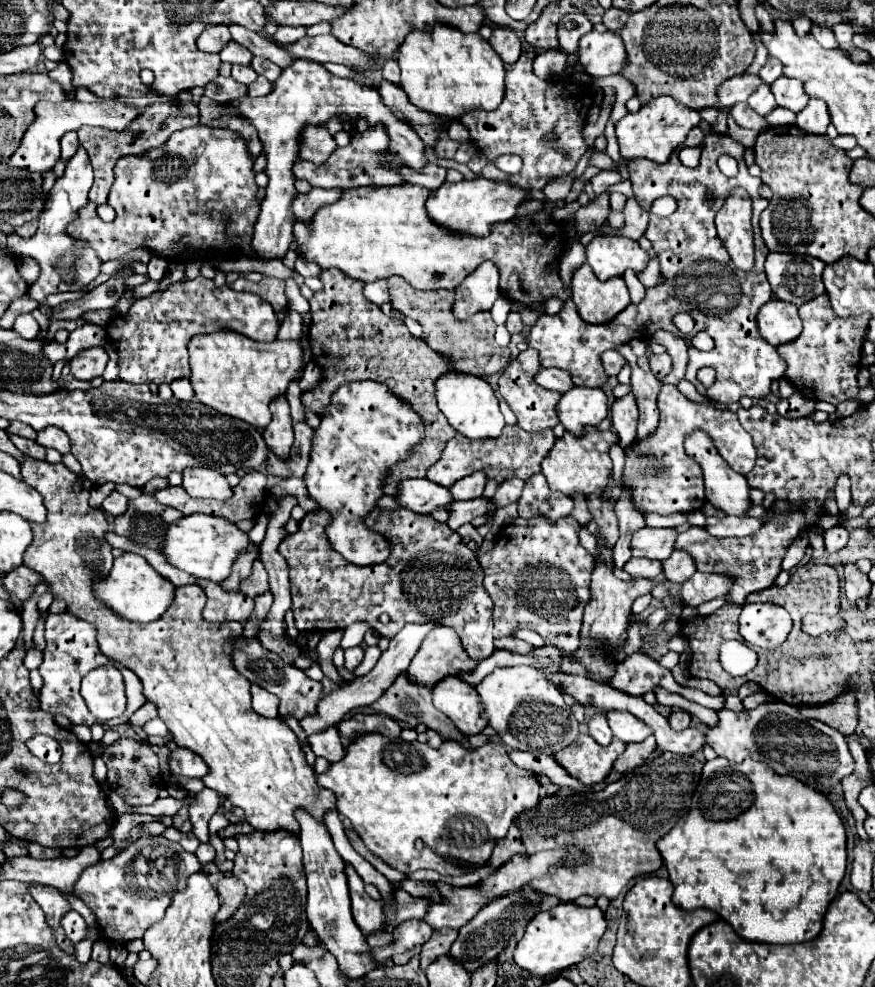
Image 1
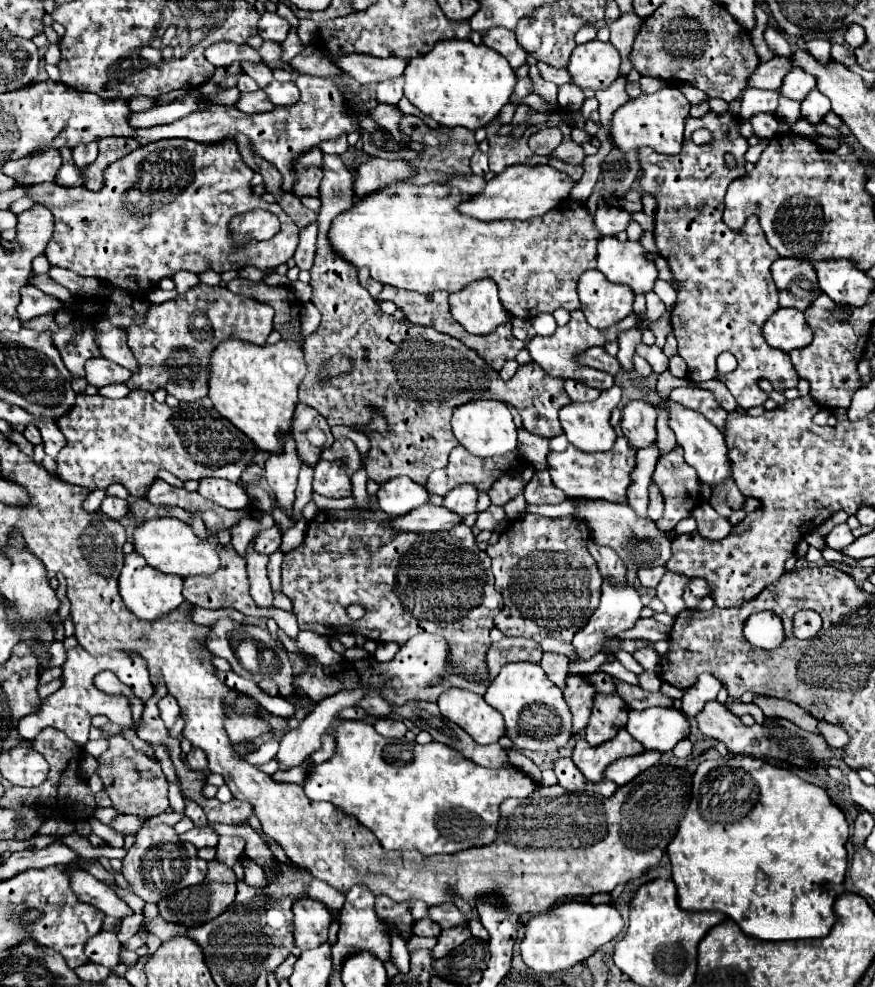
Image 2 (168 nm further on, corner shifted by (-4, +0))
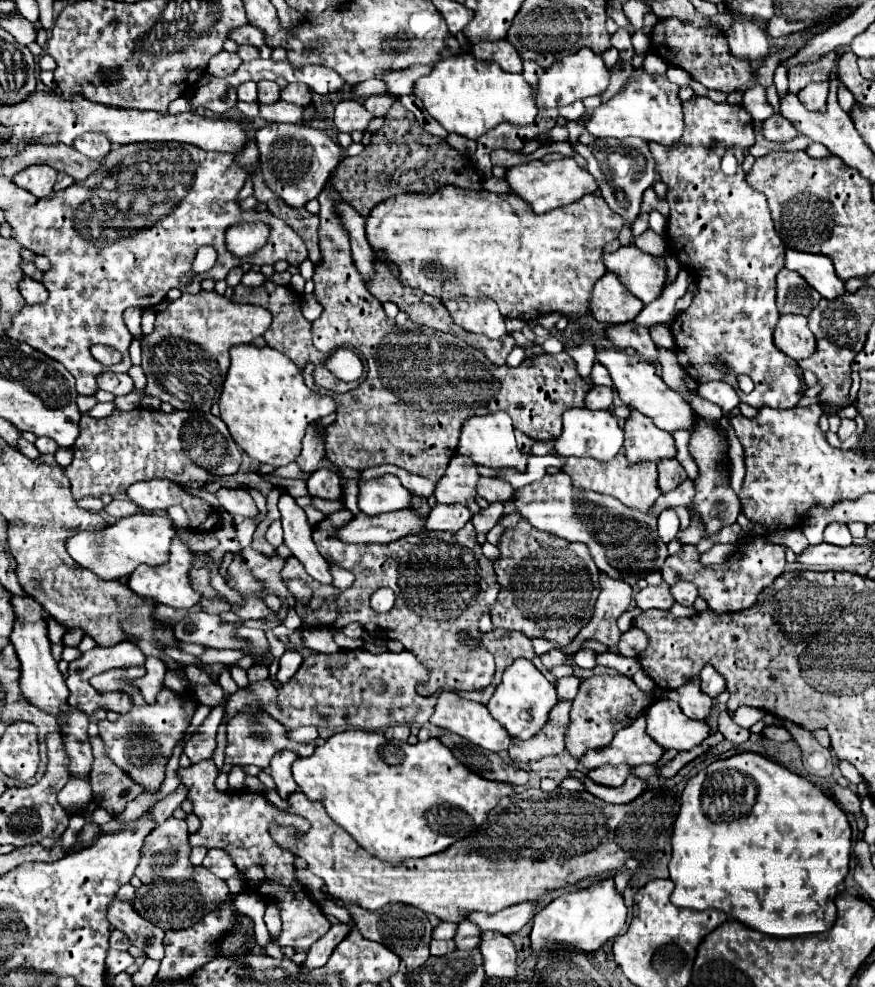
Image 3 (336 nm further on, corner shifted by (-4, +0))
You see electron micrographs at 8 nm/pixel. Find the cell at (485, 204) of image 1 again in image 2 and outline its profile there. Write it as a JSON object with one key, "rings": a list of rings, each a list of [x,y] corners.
{"rings":[[[514,165],[514,167],[508,167],[504,173],[494,175],[490,181],[486,181],[486,189],[482,193],[470,197],[468,201],[462,201],[458,205],[458,213],[480,219],[480,221],[530,219],[536,215],[544,215],[546,211],[562,203],[570,195],[572,185],[574,183],[566,173],[560,173],[550,165],[538,165],[538,167]]]}

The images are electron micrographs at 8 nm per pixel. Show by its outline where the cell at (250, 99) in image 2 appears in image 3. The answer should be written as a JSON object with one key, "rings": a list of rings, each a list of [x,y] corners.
{"rings":[[[278,101],[272,105],[260,105],[260,117],[270,123],[300,123],[302,121],[302,107]]]}

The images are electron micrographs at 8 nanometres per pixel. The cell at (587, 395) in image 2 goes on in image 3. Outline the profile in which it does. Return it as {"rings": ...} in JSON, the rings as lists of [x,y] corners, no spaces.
{"rings":[[[594,387],[586,395],[586,407],[588,409],[612,409],[612,399],[614,399],[614,389],[612,387]]]}

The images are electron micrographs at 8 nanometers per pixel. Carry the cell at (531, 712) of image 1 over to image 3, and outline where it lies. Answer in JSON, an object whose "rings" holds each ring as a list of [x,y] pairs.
{"rings":[[[516,659],[504,671],[502,683],[488,701],[488,711],[510,733],[510,737],[530,739],[546,725],[546,715],[554,703],[558,703],[554,685],[528,659]]]}

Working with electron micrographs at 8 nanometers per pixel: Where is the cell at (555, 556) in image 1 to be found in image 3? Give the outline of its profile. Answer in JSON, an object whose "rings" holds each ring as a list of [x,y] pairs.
{"rings":[[[520,521],[514,529],[506,529],[498,549],[502,551],[502,559],[494,563],[494,569],[500,595],[490,611],[494,627],[516,629],[530,639],[542,637],[560,649],[566,647],[592,619],[594,603],[600,593],[598,573],[586,547]]]}

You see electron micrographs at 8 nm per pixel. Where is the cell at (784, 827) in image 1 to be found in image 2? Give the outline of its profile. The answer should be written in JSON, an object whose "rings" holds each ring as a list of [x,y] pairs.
{"rings":[[[728,755],[716,761],[704,761],[698,765],[694,773],[694,791],[692,791],[694,803],[690,803],[690,811],[686,811],[686,817],[682,819],[676,837],[668,845],[668,857],[672,863],[672,881],[678,887],[678,905],[684,911],[720,911],[734,919],[740,929],[748,937],[756,937],[762,941],[788,941],[788,939],[816,939],[826,937],[836,921],[834,915],[834,901],[836,891],[834,885],[844,883],[848,859],[846,859],[846,841],[848,841],[848,821],[844,813],[830,801],[826,791],[818,785],[806,783],[788,769],[776,767],[766,763],[764,759],[752,759],[742,755]]]}

